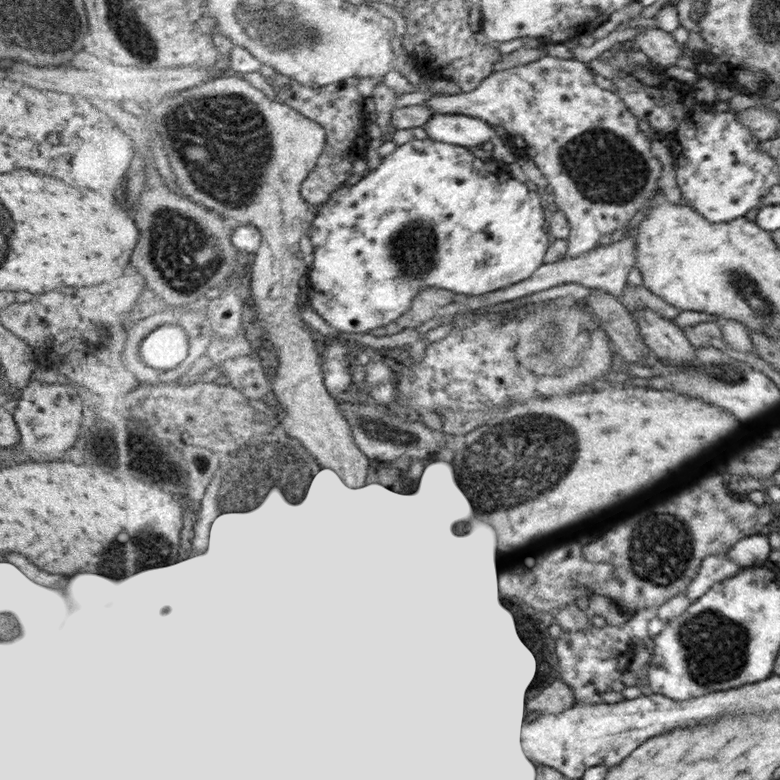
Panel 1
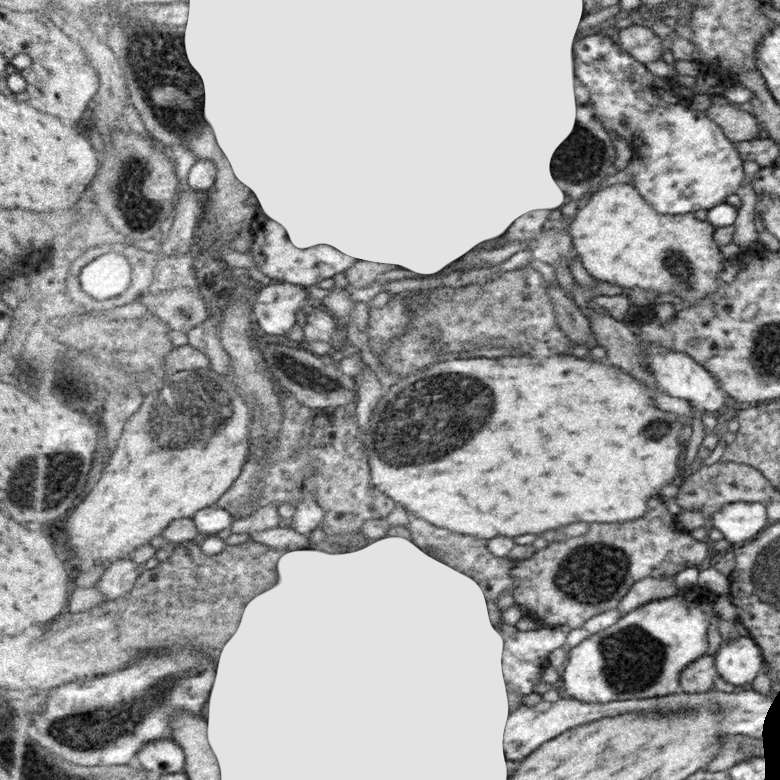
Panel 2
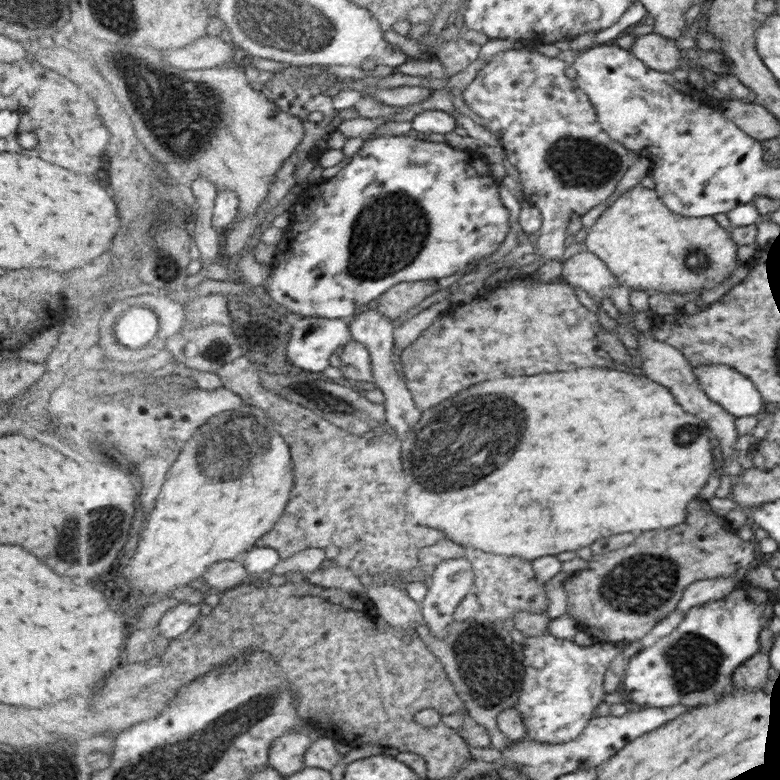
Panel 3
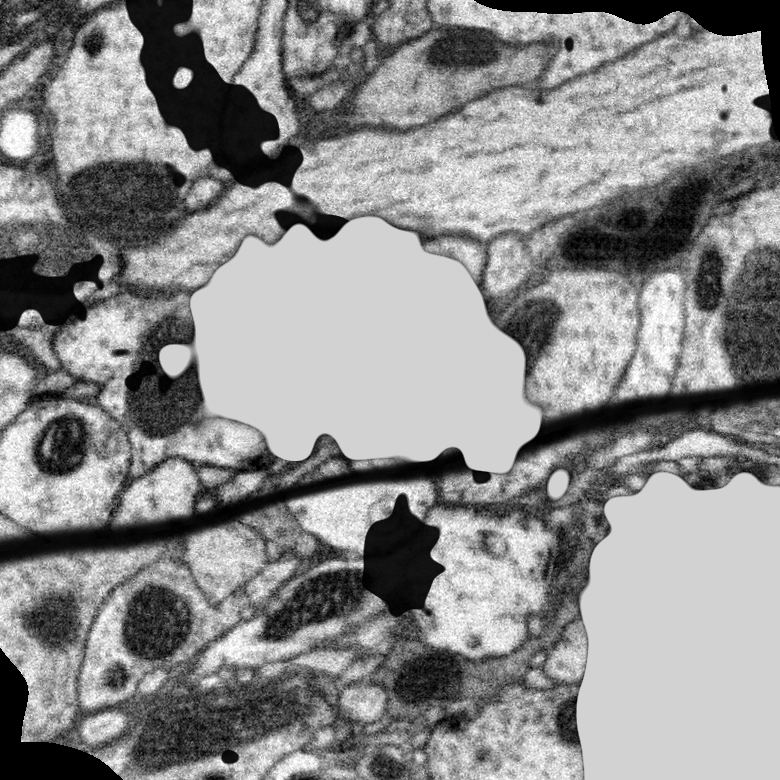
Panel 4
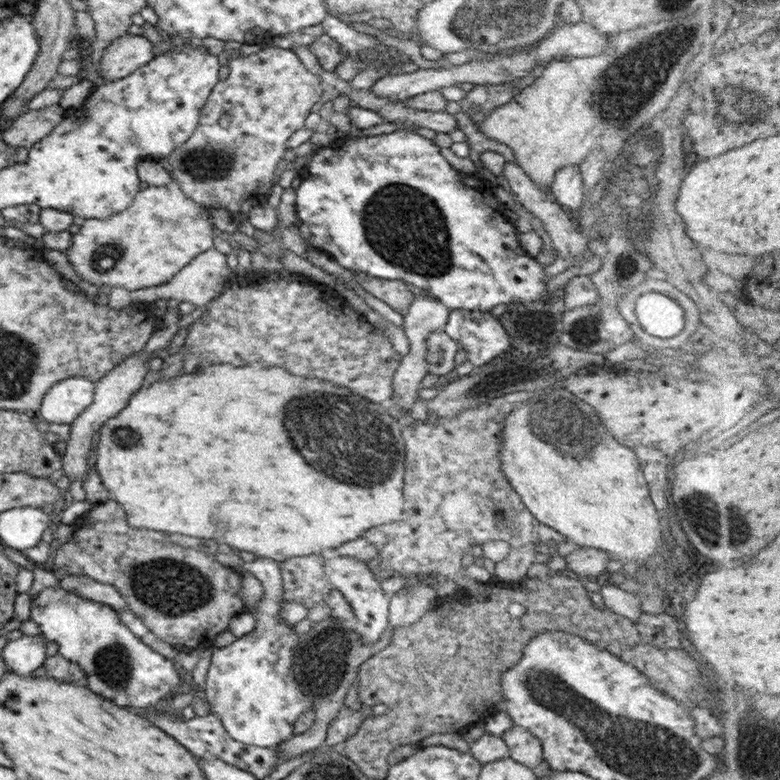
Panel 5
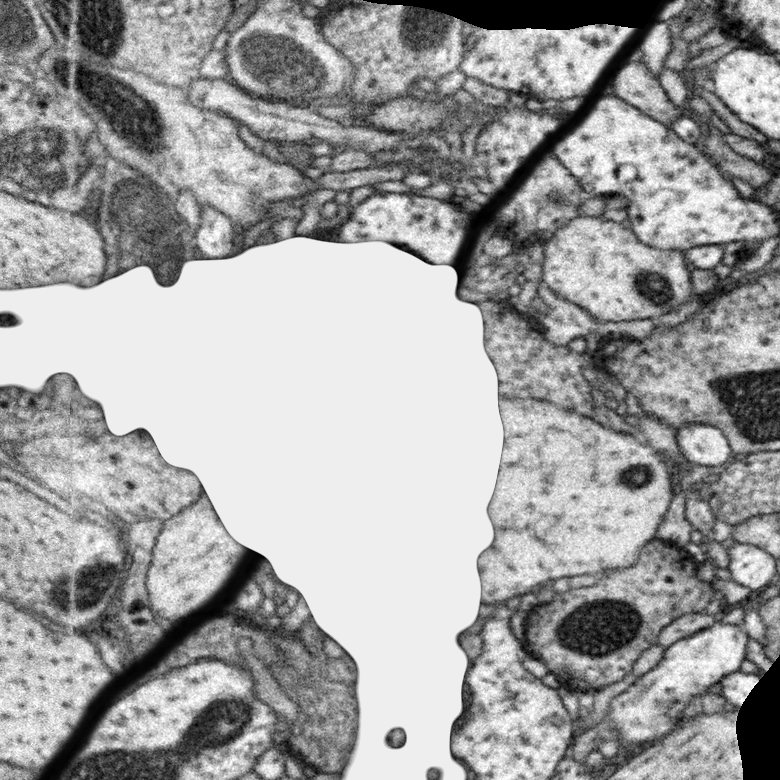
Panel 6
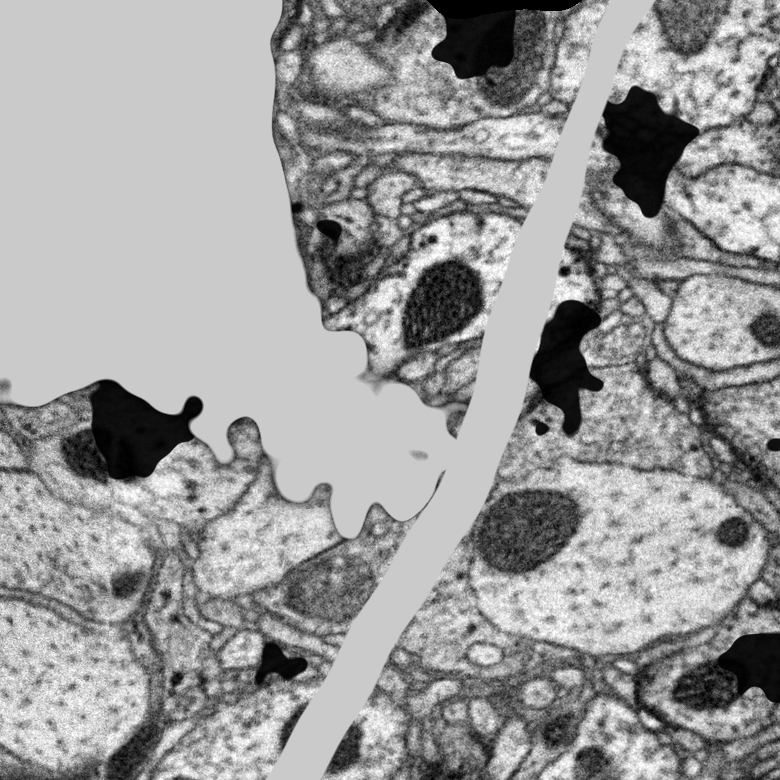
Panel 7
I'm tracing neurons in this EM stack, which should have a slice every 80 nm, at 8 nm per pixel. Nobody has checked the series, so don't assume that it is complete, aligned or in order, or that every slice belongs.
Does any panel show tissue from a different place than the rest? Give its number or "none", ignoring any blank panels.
4

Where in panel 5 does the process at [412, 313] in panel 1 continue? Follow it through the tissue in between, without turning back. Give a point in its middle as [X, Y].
[393, 292]

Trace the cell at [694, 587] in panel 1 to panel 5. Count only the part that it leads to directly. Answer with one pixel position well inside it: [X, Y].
[87, 589]

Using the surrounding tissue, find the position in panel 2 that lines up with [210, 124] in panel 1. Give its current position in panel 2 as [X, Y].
[179, 66]

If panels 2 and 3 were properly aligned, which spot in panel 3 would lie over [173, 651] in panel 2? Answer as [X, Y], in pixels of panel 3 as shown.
[230, 694]

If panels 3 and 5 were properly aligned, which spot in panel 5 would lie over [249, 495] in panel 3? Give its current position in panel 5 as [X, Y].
[556, 484]

